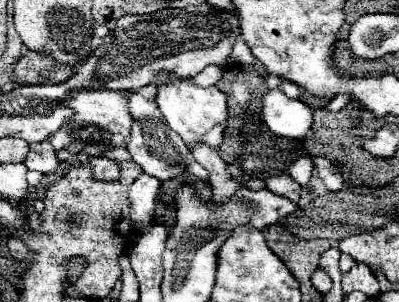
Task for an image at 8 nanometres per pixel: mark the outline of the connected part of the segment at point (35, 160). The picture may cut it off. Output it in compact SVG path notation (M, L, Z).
M49 140L41 144L33 144L29 154L27 154L27 168L37 170L43 174L55 174L61 168L61 160L57 158L57 152L49 144Z

